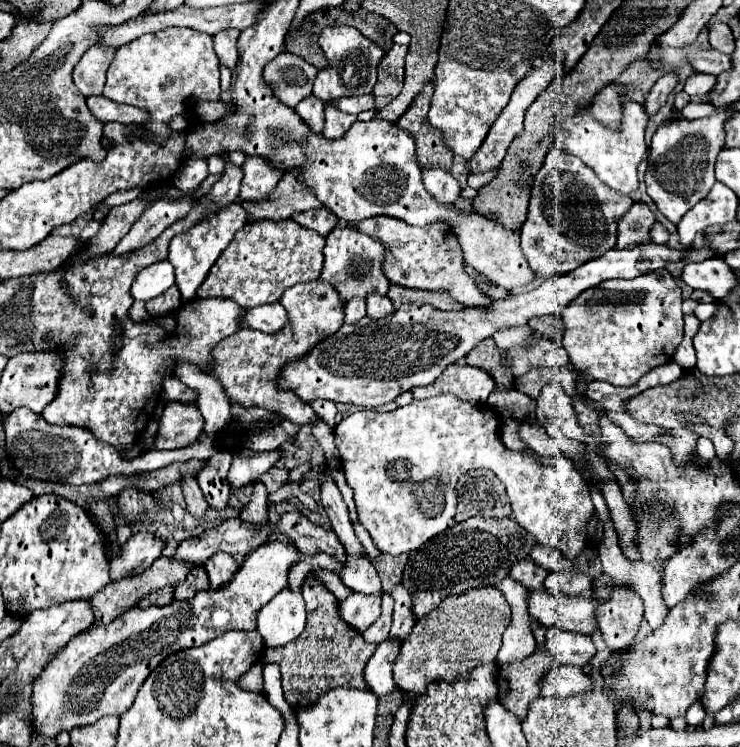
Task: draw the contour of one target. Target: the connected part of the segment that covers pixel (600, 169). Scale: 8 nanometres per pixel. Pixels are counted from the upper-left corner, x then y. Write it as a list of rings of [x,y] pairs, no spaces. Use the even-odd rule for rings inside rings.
[[[625,99],[625,119],[623,119],[621,131],[605,131],[605,127],[601,127],[587,111],[581,111],[579,115],[557,123],[555,145],[561,151],[579,157],[613,191],[619,191],[623,195],[631,195],[639,187],[637,167],[649,155],[649,149],[643,139],[647,121],[649,121],[649,115],[647,115],[645,107],[641,103]]]

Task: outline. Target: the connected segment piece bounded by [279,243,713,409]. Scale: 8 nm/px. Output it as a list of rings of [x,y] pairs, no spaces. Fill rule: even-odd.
[[[647,243],[631,249],[613,249],[601,255],[601,259],[585,263],[585,267],[577,267],[577,271],[571,271],[569,275],[547,279],[529,293],[497,299],[491,303],[491,307],[439,311],[421,303],[401,305],[389,319],[381,319],[381,323],[373,323],[373,319],[365,317],[355,325],[343,325],[335,335],[321,341],[321,345],[317,345],[305,359],[289,363],[289,367],[281,371],[279,383],[285,389],[293,389],[307,403],[313,399],[329,399],[335,403],[353,403],[375,409],[393,401],[403,391],[433,383],[447,365],[465,357],[477,343],[493,333],[507,327],[525,325],[537,315],[557,315],[581,291],[597,287],[601,281],[633,279],[637,275],[663,269],[679,259],[705,261],[709,257],[713,257],[711,249],[675,251],[665,245]]]

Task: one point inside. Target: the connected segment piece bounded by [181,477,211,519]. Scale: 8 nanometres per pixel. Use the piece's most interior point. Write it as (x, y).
(197, 504)

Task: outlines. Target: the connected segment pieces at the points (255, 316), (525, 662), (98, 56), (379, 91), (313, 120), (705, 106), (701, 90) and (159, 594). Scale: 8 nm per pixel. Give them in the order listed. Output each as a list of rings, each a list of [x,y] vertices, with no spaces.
[[[269,303],[265,307],[253,307],[253,311],[245,311],[245,327],[263,331],[263,333],[277,333],[289,323],[289,313],[281,303]]]
[[[535,651],[533,655],[511,661],[497,669],[499,701],[519,719],[525,719],[529,703],[539,697],[539,679],[551,663],[549,651]]]
[[[93,45],[83,53],[81,61],[73,69],[73,81],[85,97],[103,93],[105,73],[113,63],[115,53],[117,47],[105,47],[105,45]]]
[[[393,45],[389,53],[383,55],[383,59],[377,65],[377,83],[373,89],[375,97],[389,97],[395,99],[397,93],[403,89],[403,67],[405,67],[405,45]]]
[[[309,95],[309,99],[303,99],[295,107],[295,113],[311,129],[311,133],[323,135],[323,127],[325,127],[325,103],[323,101],[315,99],[315,95]]]
[[[689,103],[679,113],[683,115],[683,118],[694,120],[709,117],[713,111],[717,111],[717,109],[709,103]]]
[[[695,73],[685,81],[685,91],[687,91],[687,95],[705,95],[713,89],[715,83],[717,83],[717,77],[713,77],[713,75]]]
[[[163,587],[155,593],[145,595],[137,605],[139,607],[151,607],[151,605],[169,605],[173,601],[173,587]]]

